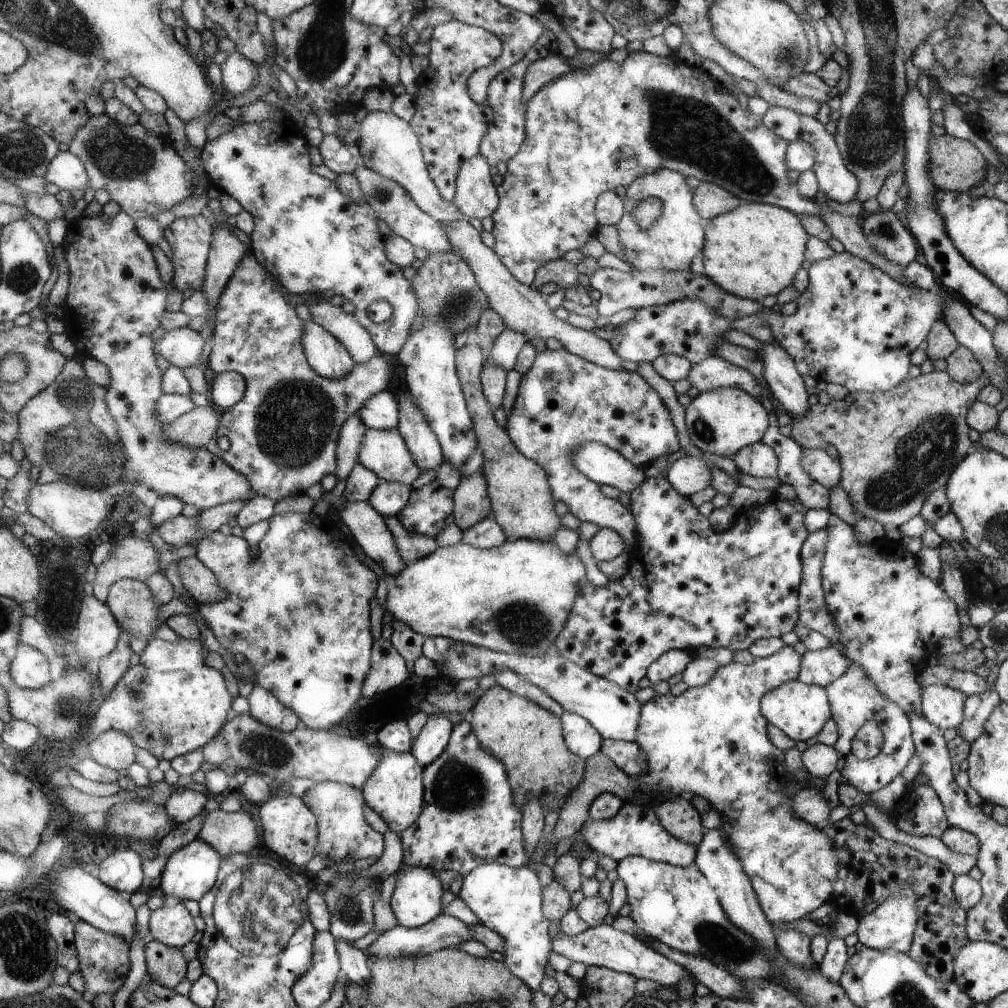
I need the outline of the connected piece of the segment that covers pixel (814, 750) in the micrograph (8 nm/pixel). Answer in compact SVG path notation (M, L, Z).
M816 743L801 753L809 777L826 778L837 770L839 753L834 746Z

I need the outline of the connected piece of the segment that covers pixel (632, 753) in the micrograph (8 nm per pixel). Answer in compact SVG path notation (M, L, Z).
M603 738L600 752L615 762L616 766L623 770L629 778L642 776L648 772L648 764L644 762L646 754L634 742Z

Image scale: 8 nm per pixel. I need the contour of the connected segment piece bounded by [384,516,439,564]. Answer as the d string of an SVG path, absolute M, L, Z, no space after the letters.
M396 516L384 518L384 522L386 522L388 530L390 530L394 536L394 542L396 542L396 546L398 546L400 558L402 558L406 564L412 564L414 560L420 560L420 558L432 554L432 552L439 547L435 538L420 536L420 534L414 534L414 532L404 530L404 526L402 526L402 523Z

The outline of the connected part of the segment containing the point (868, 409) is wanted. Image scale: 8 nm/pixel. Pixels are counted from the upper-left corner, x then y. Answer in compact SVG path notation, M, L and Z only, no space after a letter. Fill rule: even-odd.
M944 370L920 373L918 377L906 379L888 392L849 392L843 400L832 400L827 405L812 405L804 418L792 418L790 437L803 449L822 449L826 444L834 446L842 467L839 484L842 490L846 490L856 513L859 517L879 522L885 532L890 532L918 516L928 496L947 486L952 472L969 453L974 443L970 441L966 415L978 400L980 390L987 384L990 384L990 376L986 370L983 370L980 378L968 384L952 380L950 373Z

